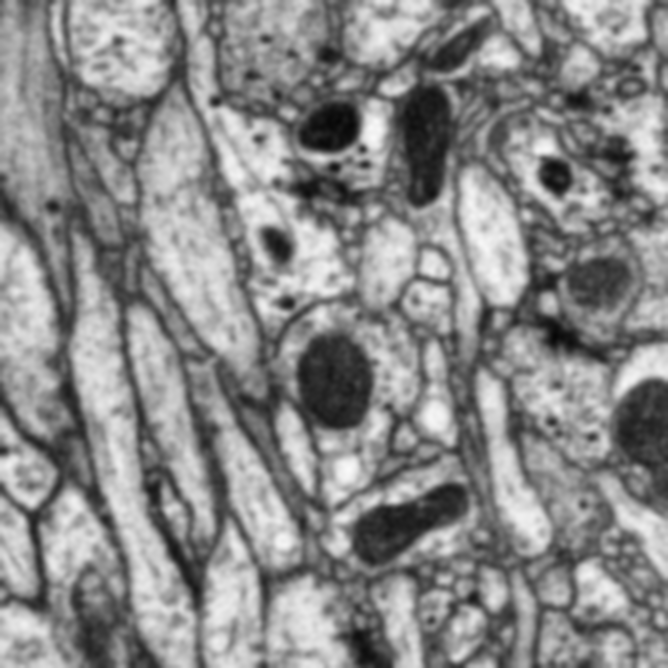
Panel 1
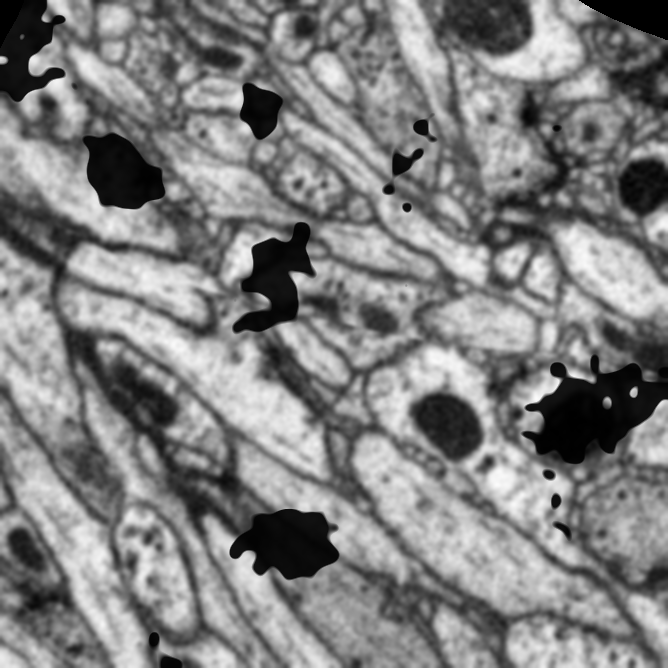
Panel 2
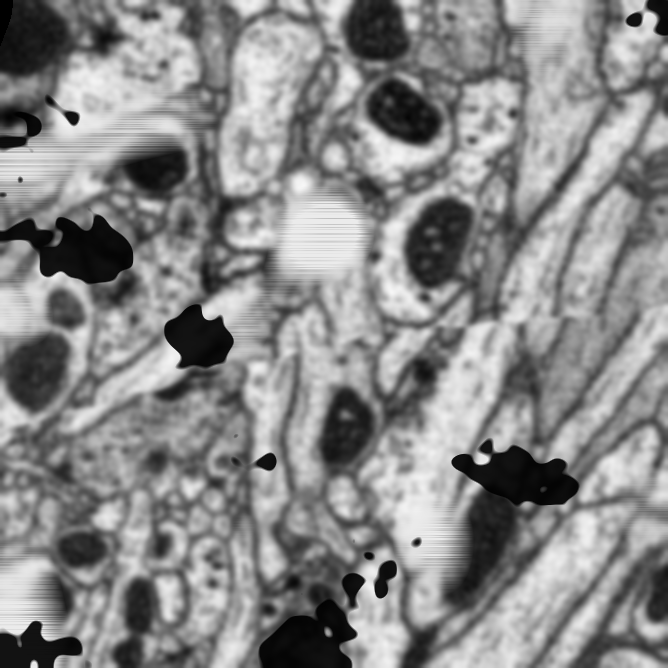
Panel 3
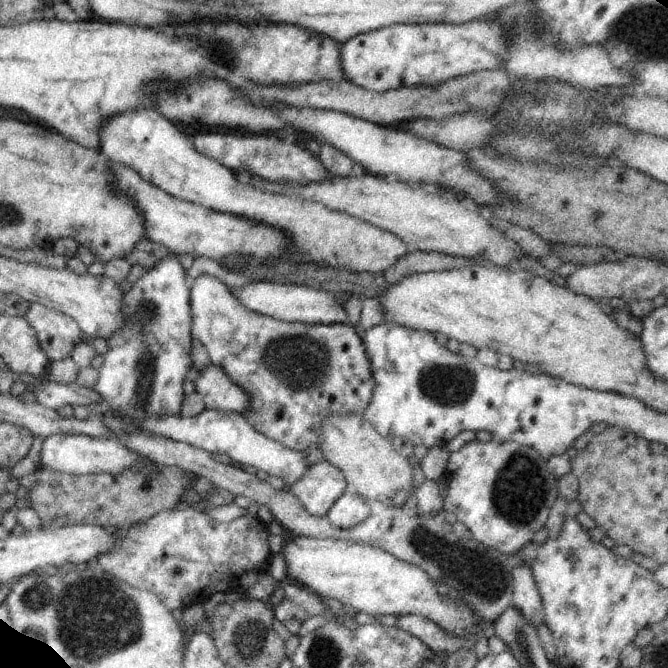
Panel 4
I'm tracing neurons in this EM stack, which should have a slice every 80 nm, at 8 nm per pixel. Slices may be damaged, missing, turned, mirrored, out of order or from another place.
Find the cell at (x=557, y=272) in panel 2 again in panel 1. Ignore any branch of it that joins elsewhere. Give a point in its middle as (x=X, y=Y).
(x=433, y=265)

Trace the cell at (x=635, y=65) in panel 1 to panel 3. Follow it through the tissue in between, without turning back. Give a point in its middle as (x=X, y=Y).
(x=144, y=58)

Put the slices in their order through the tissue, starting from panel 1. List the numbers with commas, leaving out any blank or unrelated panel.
1, 4, 2, 3

